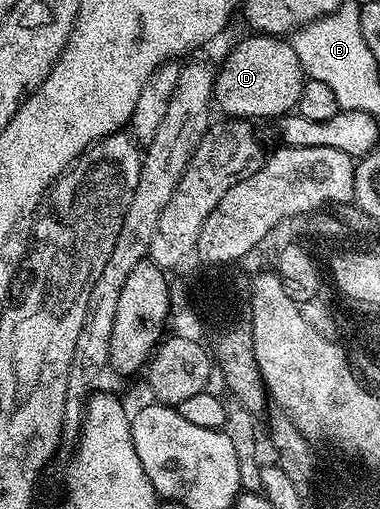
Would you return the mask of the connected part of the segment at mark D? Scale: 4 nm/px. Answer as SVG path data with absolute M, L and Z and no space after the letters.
M253 33L244 38L224 58L220 70L215 71L212 96L215 105L225 110L232 120L279 120L299 107L306 75L298 64L298 52L291 41L271 34Z

